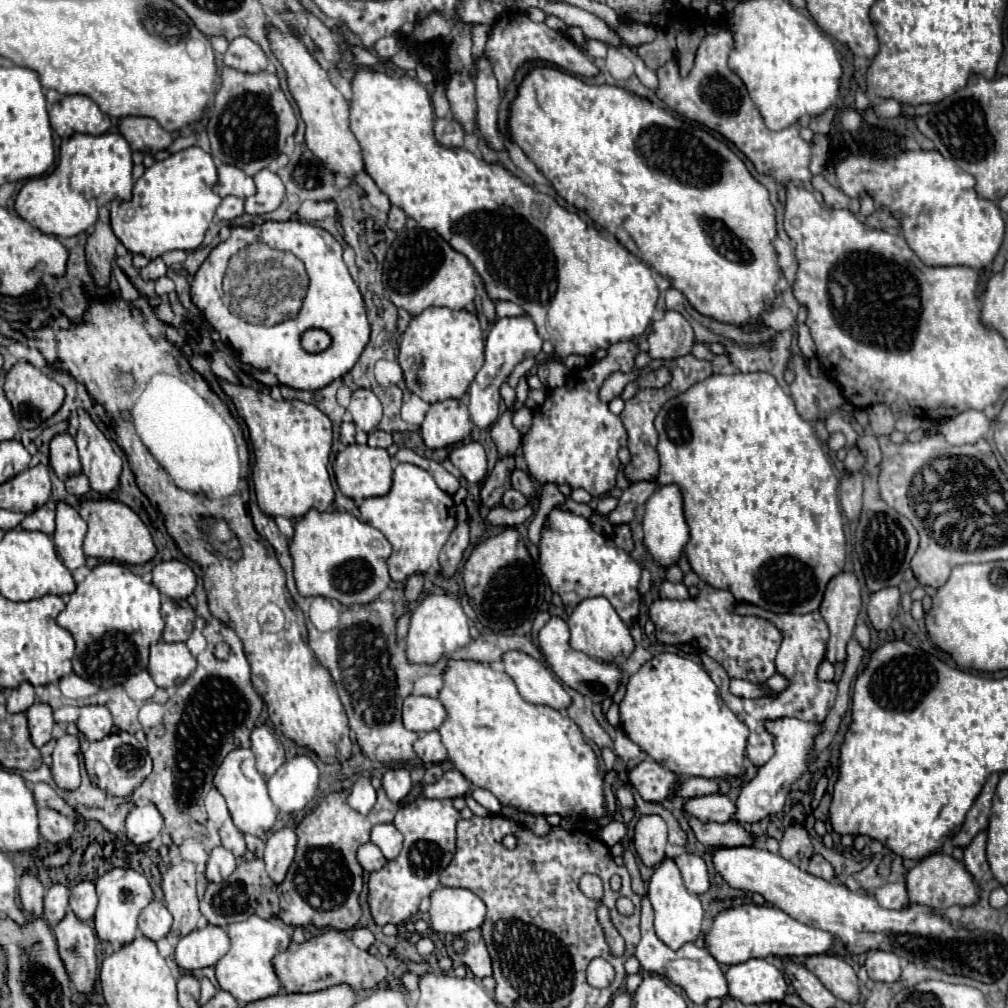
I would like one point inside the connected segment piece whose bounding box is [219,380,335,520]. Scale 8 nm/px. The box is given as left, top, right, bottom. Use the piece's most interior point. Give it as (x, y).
(291, 440)

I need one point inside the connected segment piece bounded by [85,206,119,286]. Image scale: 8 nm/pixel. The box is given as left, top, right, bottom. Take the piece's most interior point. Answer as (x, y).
(100, 248)

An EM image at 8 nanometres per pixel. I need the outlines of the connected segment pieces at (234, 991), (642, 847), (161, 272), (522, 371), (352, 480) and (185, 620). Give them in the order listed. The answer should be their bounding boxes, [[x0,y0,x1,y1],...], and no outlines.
[[217,916,291,1002],[633,816,667,866],[141,258,167,280],[507,358,535,388],[333,444,393,502],[161,598,195,642]]

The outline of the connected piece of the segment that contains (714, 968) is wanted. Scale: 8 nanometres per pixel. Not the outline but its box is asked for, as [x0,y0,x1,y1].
[635,898,727,1004]

